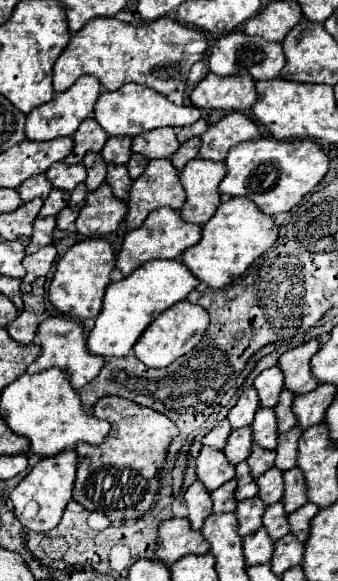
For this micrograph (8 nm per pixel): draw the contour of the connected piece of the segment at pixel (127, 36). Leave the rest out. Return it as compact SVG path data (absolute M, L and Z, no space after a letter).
M94 18L82 30L78 30L66 50L54 64L54 90L68 90L80 76L96 76L100 84L114 92L128 82L144 84L156 92L168 96L174 90L182 90L194 62L204 58L208 48L200 30L180 24L170 18L160 18L146 24L124 24L118 18Z

